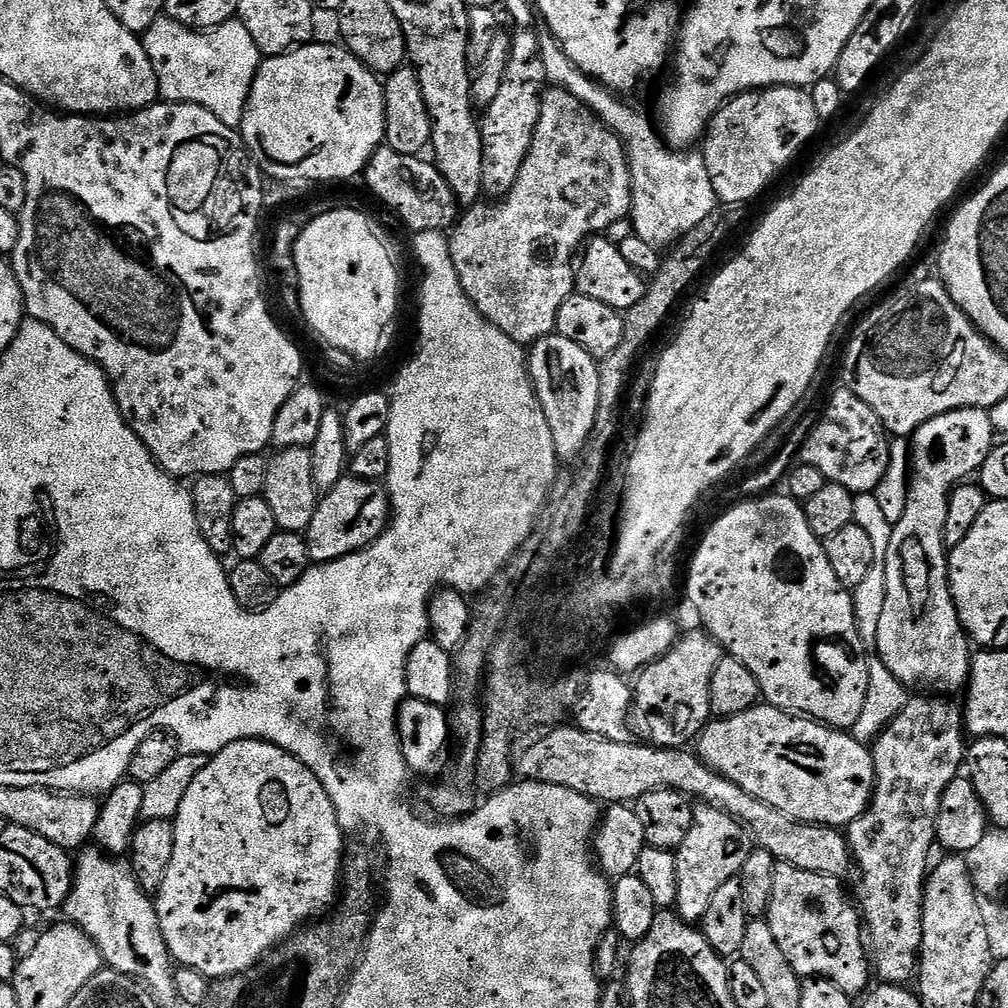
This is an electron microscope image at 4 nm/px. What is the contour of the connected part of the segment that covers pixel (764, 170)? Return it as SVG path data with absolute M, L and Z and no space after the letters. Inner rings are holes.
M800 86L758 88L732 97L718 109L702 141L702 155L714 184L717 201L724 206L737 206L736 204L744 204L747 200L762 195L767 190L768 183L811 142L816 127L821 127L821 124L822 121L814 110L811 91Z

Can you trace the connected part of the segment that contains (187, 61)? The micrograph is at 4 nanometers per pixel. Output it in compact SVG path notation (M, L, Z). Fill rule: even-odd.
M161 18L152 23L147 32L143 33L142 43L146 54L150 58L150 62L154 66L154 83L160 87L160 96L170 104L197 104L206 110L210 110L210 114L214 114L214 118L218 118L218 122L222 122L226 126L239 129L240 123L244 120L244 111L246 110L246 102L248 95L252 89L252 83L256 77L256 71L260 69L260 61L262 59L258 46L254 42L254 38L250 38L250 30L246 30L246 26L242 26L239 18L228 20L224 24L218 25L217 28L211 30L197 30L188 28L184 24L179 24L176 20Z

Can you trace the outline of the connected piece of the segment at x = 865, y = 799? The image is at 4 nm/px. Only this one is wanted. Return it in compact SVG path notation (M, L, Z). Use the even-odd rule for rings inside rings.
M767 702L757 703L742 714L713 719L700 733L699 744L698 755L712 771L803 824L827 824L829 828L843 829L866 811L876 791L876 767L869 745L860 744L847 731L829 728L800 714L783 712Z

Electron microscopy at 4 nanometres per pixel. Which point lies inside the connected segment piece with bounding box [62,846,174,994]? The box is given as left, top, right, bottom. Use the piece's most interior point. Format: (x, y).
(107, 902)

